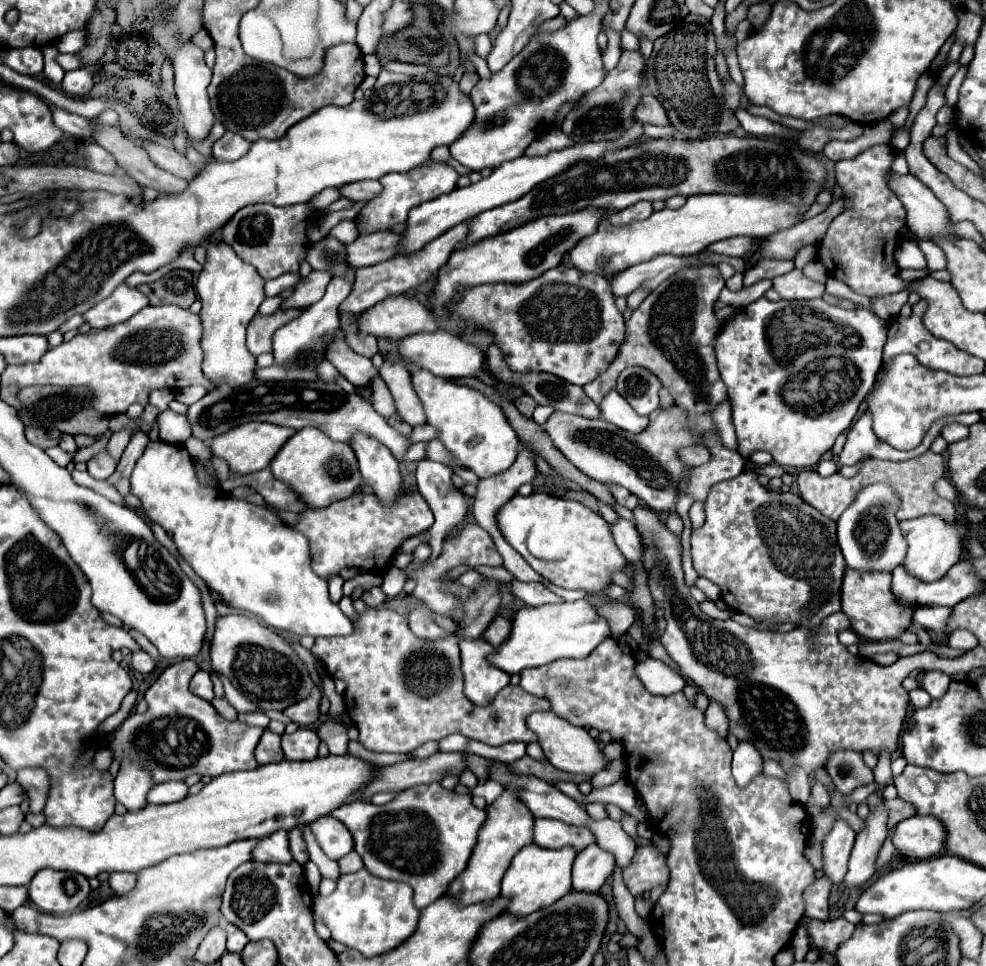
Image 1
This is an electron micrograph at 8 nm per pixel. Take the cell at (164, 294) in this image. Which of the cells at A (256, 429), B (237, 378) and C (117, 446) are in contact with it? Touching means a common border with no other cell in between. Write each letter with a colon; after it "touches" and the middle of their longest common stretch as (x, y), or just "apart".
A: apart
B: touches (194, 291)
C: apart

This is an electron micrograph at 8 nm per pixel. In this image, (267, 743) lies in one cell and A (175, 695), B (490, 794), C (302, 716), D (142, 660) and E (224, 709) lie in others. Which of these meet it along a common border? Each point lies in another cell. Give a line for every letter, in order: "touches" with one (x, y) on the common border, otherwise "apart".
A: touches (255, 748)
B: apart
C: apart
D: apart
E: apart

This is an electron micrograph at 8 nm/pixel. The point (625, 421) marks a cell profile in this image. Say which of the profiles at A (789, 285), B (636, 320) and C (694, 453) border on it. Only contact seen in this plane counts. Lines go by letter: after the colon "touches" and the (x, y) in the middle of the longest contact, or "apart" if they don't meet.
A: apart
B: touches (605, 394)
C: apart

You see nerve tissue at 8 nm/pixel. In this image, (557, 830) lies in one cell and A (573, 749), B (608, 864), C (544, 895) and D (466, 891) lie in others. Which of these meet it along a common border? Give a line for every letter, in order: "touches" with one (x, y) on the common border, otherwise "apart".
A: apart
B: touches (586, 847)
C: touches (557, 849)
D: touches (533, 830)

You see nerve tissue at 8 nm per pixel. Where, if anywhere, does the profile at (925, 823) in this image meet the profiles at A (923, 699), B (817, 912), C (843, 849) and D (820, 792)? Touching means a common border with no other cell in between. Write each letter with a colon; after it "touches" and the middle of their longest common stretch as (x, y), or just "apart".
A: apart
B: apart
C: apart
D: apart

